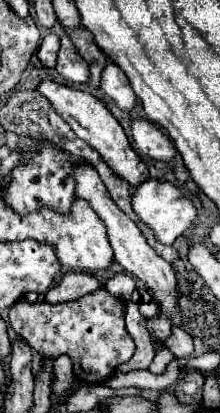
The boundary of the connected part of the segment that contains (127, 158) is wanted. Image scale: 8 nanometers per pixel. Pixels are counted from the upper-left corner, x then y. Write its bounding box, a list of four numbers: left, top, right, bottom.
[38,79,148,187]

